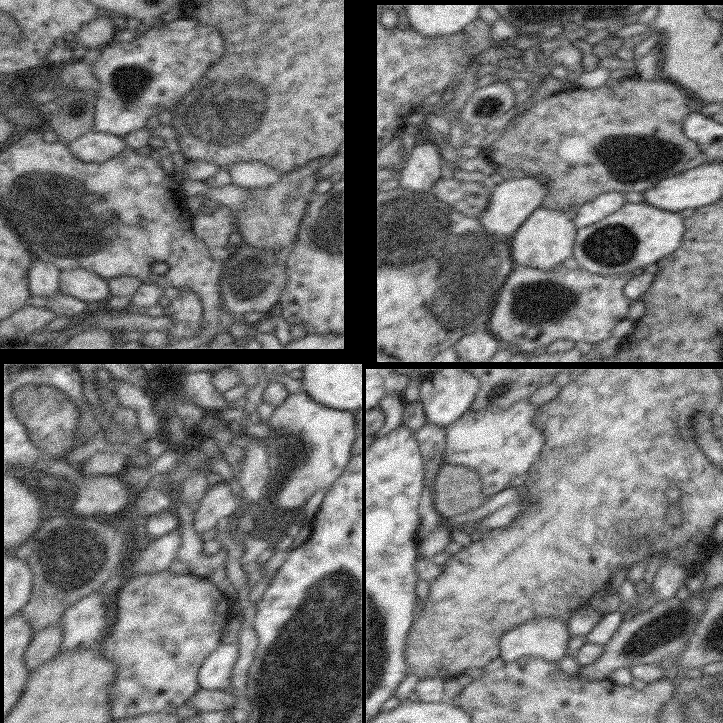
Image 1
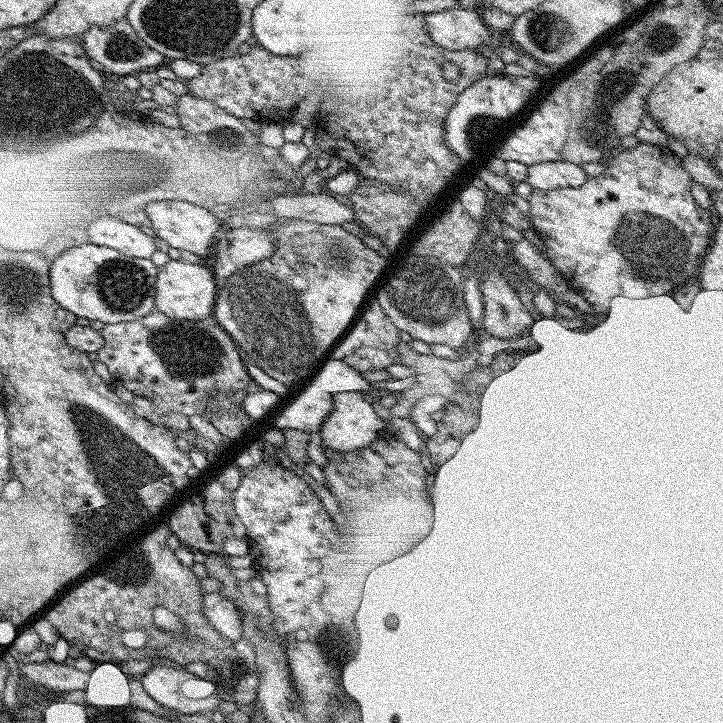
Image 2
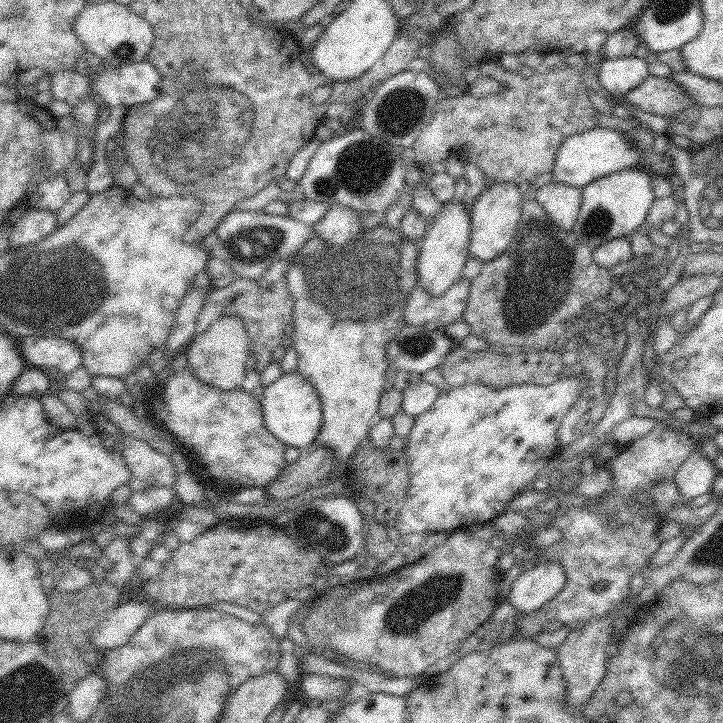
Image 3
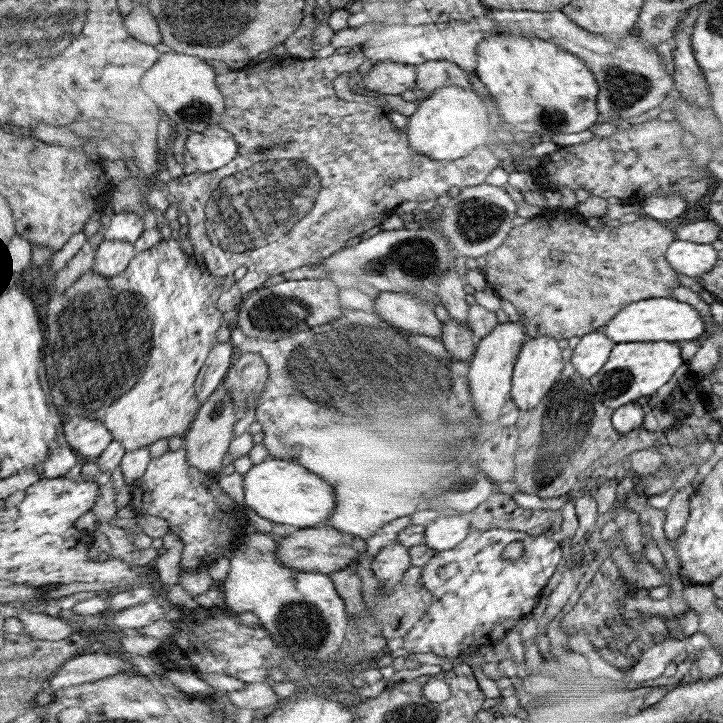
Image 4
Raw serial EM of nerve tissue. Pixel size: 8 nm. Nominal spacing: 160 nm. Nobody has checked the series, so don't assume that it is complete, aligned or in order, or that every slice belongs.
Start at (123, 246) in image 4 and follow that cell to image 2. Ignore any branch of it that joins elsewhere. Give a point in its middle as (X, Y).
(546, 175)

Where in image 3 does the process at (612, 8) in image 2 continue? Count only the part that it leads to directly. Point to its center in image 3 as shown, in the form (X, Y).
(116, 31)

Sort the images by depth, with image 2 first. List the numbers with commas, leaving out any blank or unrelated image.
2, 1, 4, 3

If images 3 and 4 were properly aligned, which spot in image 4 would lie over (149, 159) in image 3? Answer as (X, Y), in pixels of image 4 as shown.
(209, 218)

